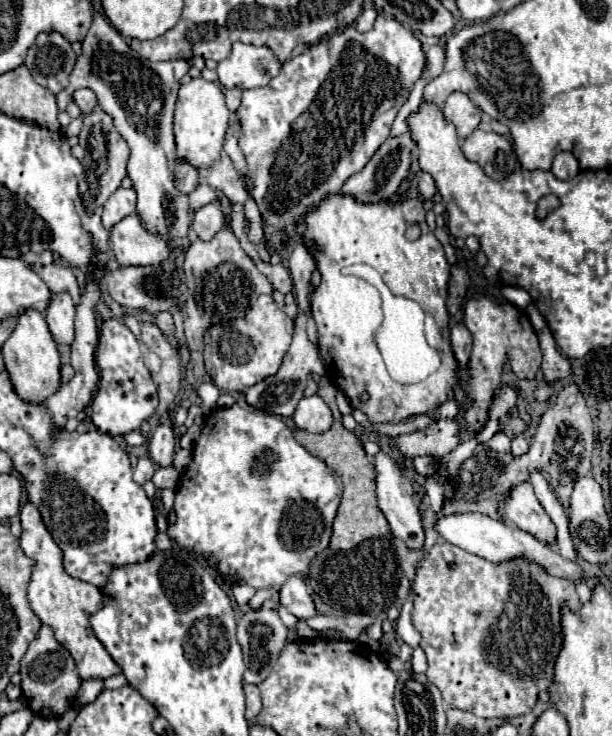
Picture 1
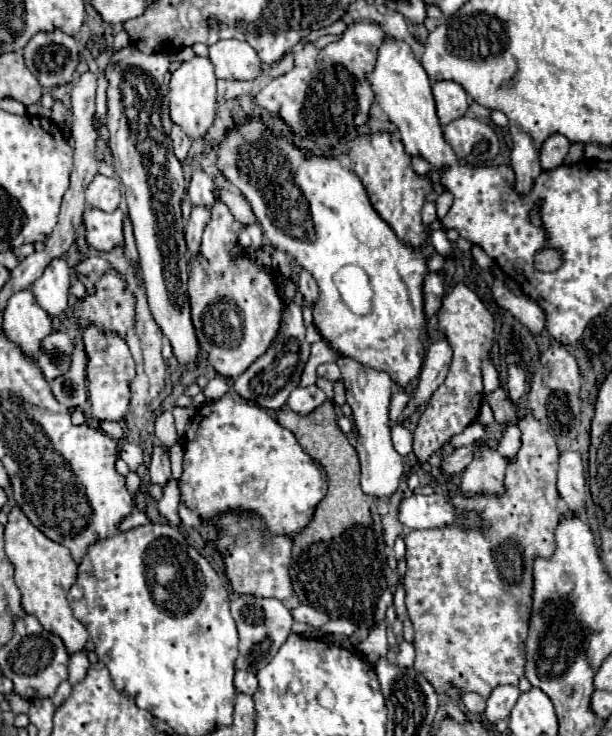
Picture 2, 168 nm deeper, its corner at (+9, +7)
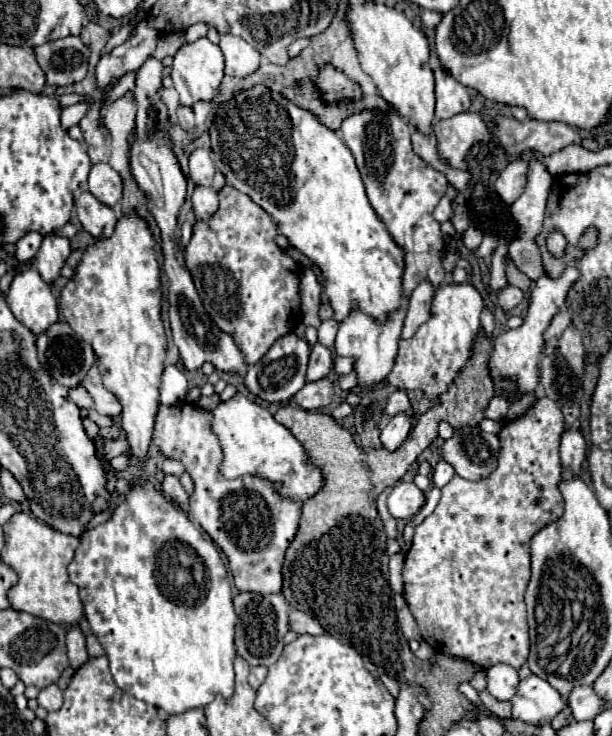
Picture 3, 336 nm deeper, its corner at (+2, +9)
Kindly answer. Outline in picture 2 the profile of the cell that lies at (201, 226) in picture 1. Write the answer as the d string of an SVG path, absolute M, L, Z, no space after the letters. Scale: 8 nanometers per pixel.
M194 171L188 185L188 199L192 205L212 207L216 203L216 185L204 171Z

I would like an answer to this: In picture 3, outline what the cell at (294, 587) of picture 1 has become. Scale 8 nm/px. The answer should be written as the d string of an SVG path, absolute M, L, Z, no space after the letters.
M159 405L153 441L165 457L181 461L195 481L189 515L227 555L235 587L239 591L279 593L283 589L283 559L291 539L295 539L295 531L299 529L301 505L281 499L273 485L259 477L245 475L233 481L223 479L219 473L223 453L217 437L211 433L211 413L197 405Z

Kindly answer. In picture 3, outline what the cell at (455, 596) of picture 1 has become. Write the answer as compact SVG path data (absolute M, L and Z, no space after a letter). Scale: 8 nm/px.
M539 397L537 403L519 419L503 425L501 457L497 469L477 483L453 477L441 489L441 501L435 511L415 527L413 545L403 567L405 599L423 639L443 655L471 659L475 667L487 671L495 663L507 663L521 669L529 655L529 633L525 617L525 589L531 579L529 541L547 523L563 515L563 495L559 491L561 461L559 443L565 433L563 413L555 401Z

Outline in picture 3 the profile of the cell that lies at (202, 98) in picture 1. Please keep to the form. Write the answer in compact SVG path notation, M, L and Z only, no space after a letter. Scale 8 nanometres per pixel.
M199 39L191 45L183 45L173 57L171 79L179 93L179 105L193 107L197 101L213 101L217 97L217 89L223 79L223 53L209 39Z

